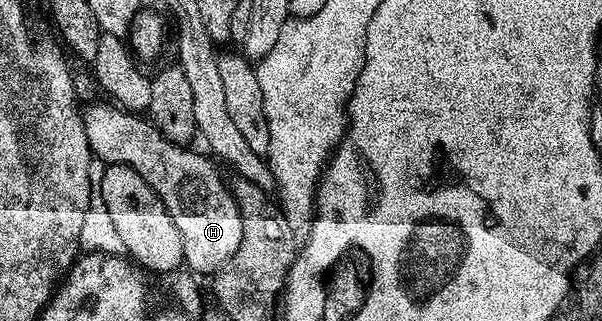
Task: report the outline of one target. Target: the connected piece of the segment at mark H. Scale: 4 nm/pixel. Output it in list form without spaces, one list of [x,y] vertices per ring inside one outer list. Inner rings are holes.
[[[112,102],[104,103],[93,104],[83,112],[90,153],[96,159],[98,156],[105,166],[131,166],[131,170],[135,170],[135,174],[139,174],[139,178],[143,178],[143,182],[147,182],[147,186],[151,186],[151,190],[159,194],[163,206],[167,206],[167,214],[171,214],[171,222],[175,222],[179,229],[179,238],[183,238],[185,268],[202,274],[212,274],[220,270],[233,257],[235,250],[239,250],[239,242],[243,238],[243,218],[239,214],[236,195],[232,191],[229,193],[220,170],[216,168],[218,165],[208,155],[205,157],[192,152],[192,147],[171,142],[144,115],[127,112]]]

